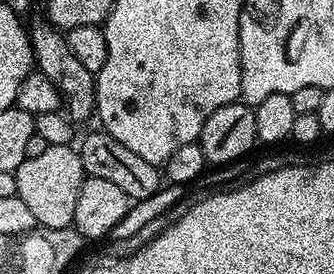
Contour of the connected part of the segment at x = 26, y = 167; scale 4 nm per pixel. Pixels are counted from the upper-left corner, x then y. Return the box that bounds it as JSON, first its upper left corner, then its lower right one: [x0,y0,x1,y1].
[16,145,85,229]

